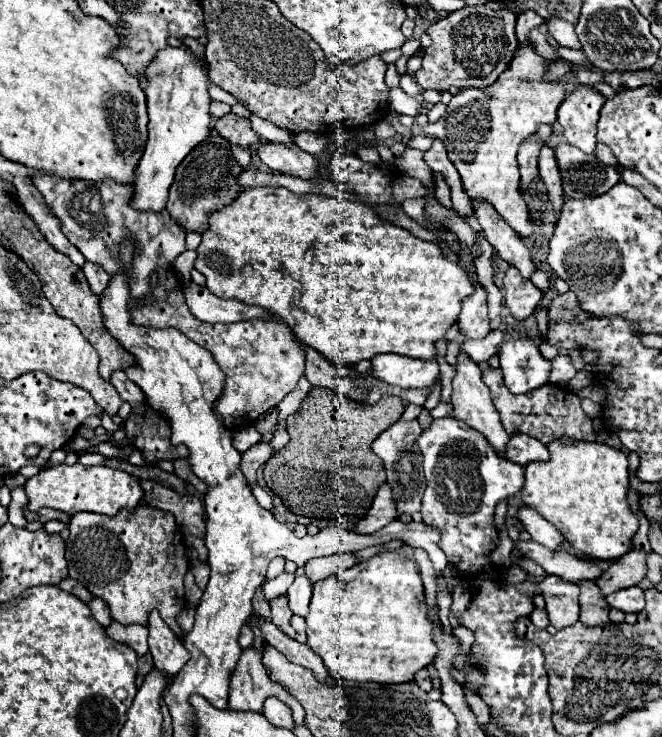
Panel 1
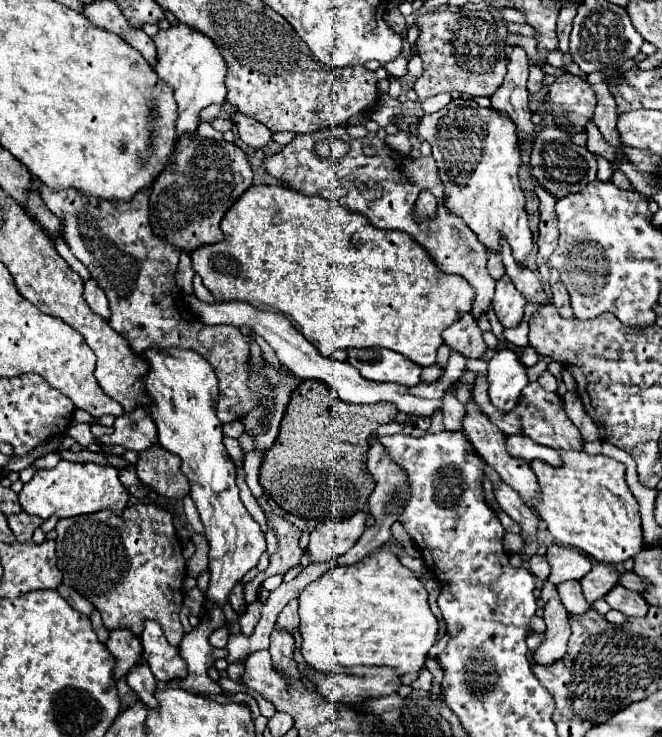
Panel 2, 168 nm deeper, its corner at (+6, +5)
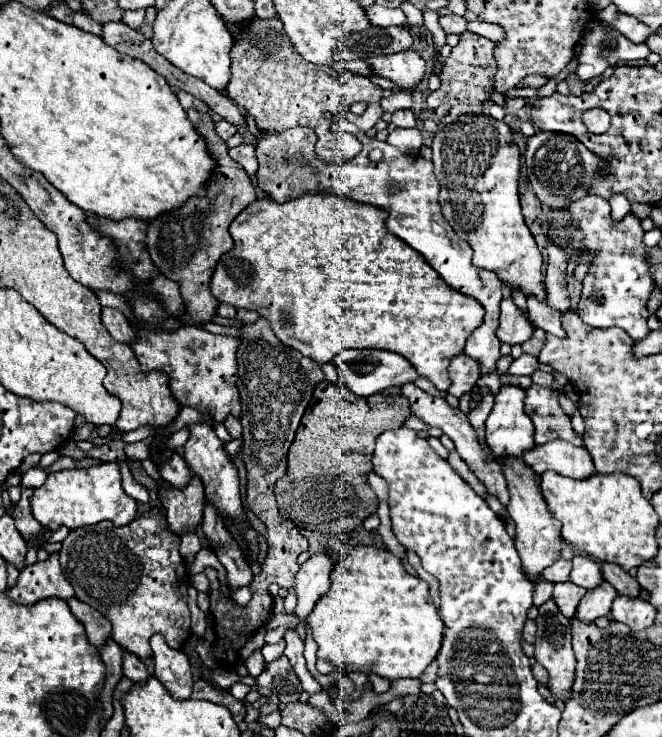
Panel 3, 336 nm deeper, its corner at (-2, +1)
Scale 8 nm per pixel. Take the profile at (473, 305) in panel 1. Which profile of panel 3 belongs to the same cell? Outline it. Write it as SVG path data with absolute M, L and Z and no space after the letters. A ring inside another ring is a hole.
M460 353L456 357L452 357L450 361L450 395L462 397L464 393L470 393L472 387L476 385L478 377L480 377L480 363L472 357L468 357L466 353Z

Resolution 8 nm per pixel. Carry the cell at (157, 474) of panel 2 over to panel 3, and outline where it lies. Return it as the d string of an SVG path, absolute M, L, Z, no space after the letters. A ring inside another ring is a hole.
M192 475L190 483L182 489L172 487L170 483L162 481L158 485L158 497L166 509L168 527L176 535L180 535L186 529L196 529L198 523L202 521L204 485L202 485L200 477Z

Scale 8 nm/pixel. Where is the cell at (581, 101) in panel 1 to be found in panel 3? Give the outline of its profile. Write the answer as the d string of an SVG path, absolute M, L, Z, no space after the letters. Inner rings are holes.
M612 195L610 205L612 205L614 219L622 219L622 215L626 215L626 211L630 211L630 201L624 199L624 195Z

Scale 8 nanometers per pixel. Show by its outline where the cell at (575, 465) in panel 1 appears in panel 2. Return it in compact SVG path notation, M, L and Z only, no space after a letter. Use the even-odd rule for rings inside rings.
M560 451L560 455L564 465L558 469L542 461L530 463L542 495L536 509L556 543L578 547L608 565L618 565L638 555L644 549L644 539L638 501L624 481L626 467L606 455L588 455L584 451Z

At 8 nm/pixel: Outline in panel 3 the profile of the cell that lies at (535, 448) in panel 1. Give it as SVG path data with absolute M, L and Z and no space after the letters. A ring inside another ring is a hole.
M550 441L544 445L534 445L524 451L522 459L540 475L544 471L554 471L564 477L584 479L594 473L594 463L586 447L576 447L566 441Z

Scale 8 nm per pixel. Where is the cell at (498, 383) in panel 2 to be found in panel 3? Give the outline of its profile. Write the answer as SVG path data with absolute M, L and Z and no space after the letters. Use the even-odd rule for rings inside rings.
M502 385L496 395L494 407L486 419L486 443L490 445L490 449L494 451L494 455L498 459L506 457L506 455L522 457L522 451L526 451L534 445L534 439L532 439L534 425L528 419L528 415L524 413L524 397L526 397L526 391L518 385Z

